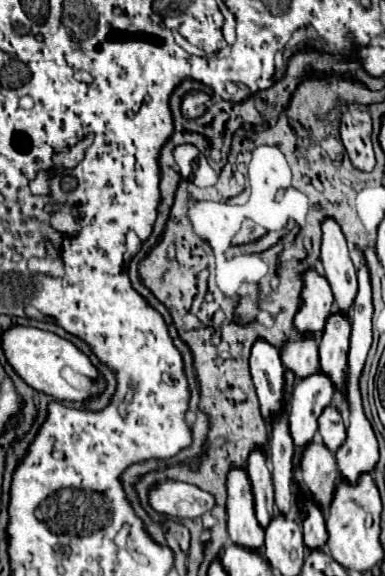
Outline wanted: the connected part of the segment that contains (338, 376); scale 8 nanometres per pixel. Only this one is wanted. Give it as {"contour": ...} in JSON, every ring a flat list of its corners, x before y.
{"contour":[[335,310,329,314,319,340,321,368,329,376,335,376,335,386,343,386,343,372,347,368,347,344,351,322,349,316]]}

